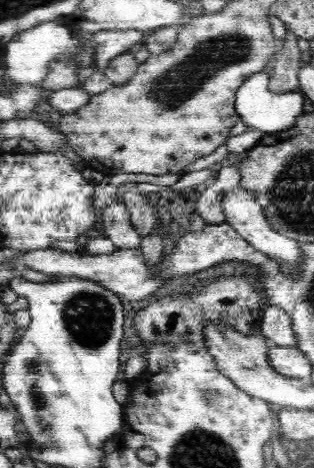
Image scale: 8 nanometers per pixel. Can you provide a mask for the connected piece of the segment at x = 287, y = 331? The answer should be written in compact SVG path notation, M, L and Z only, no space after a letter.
M270 304L263 308L260 329L271 345L297 348L291 318L280 307Z

